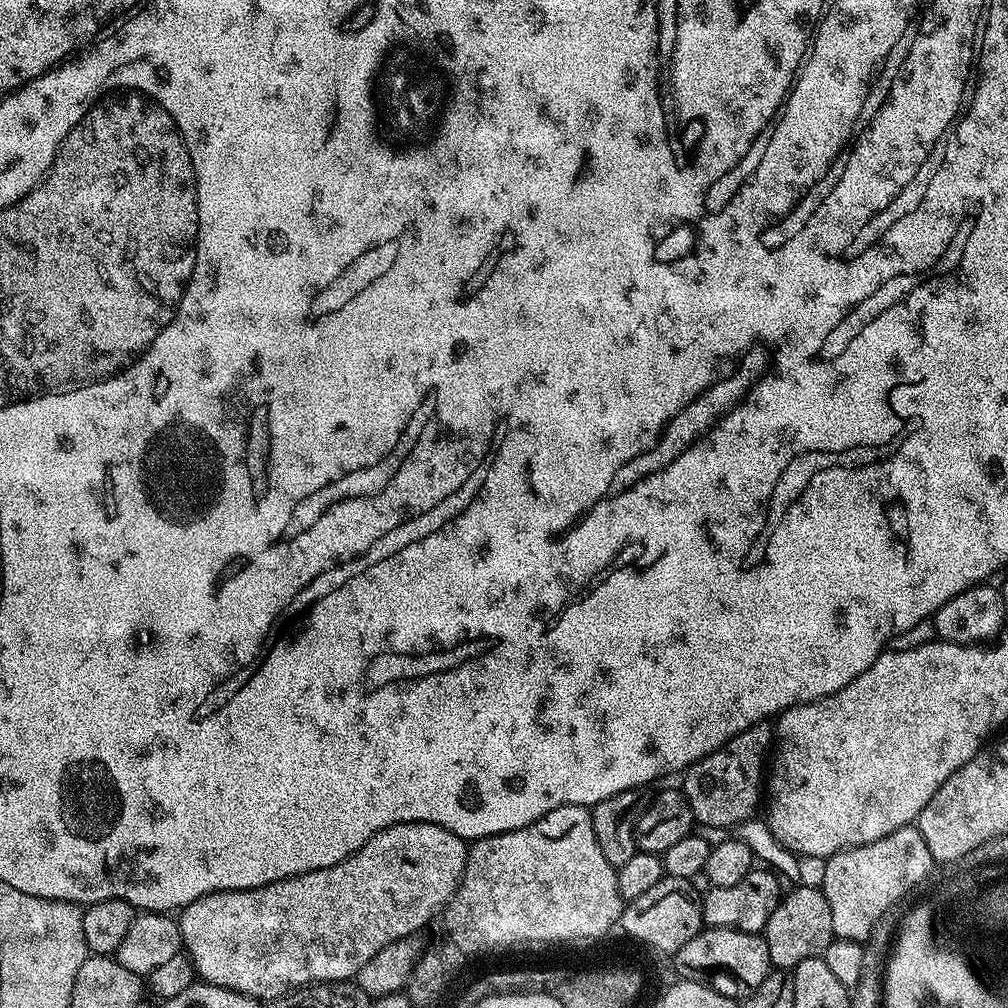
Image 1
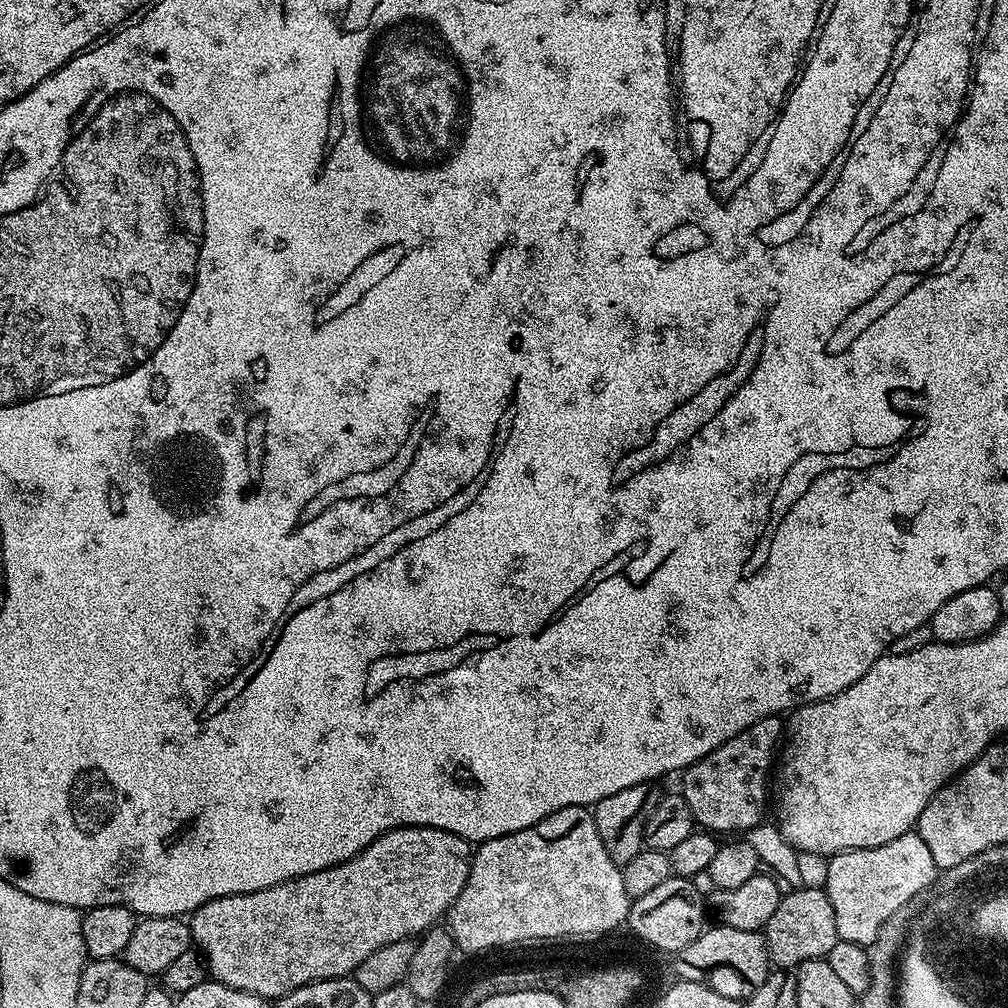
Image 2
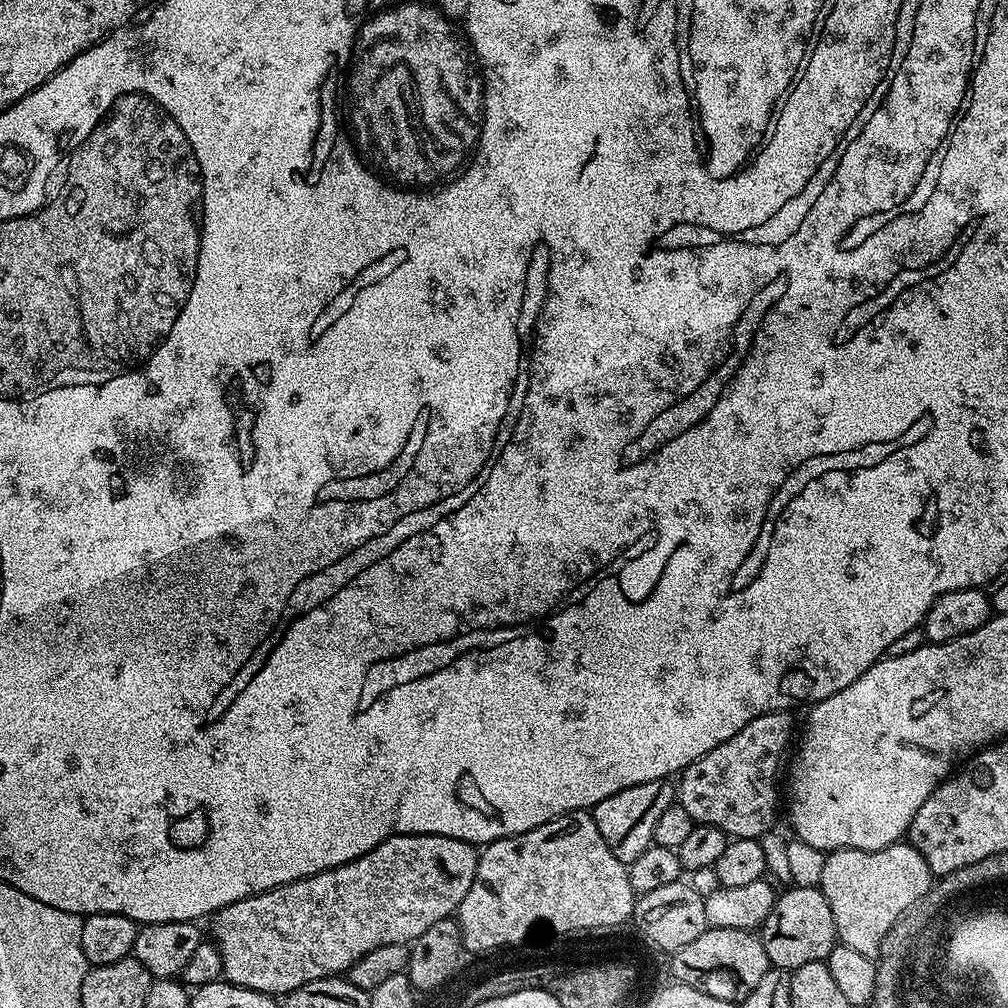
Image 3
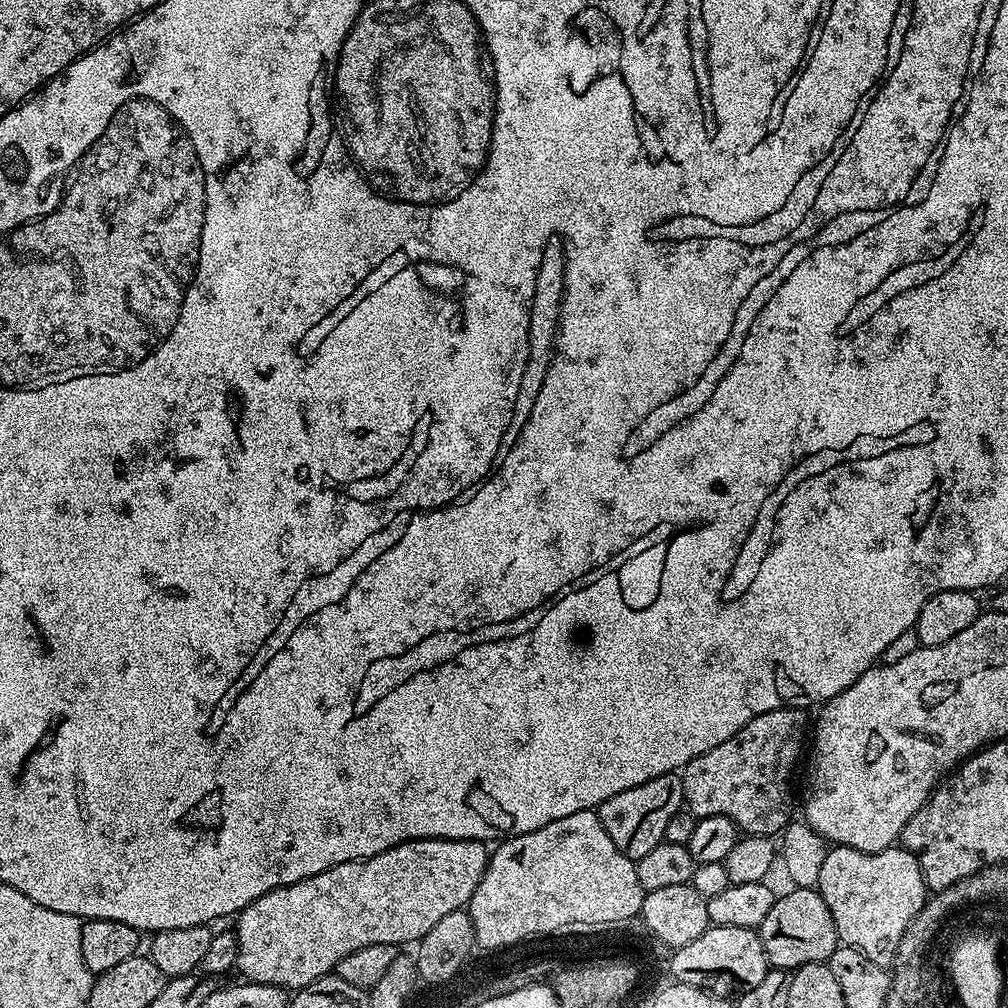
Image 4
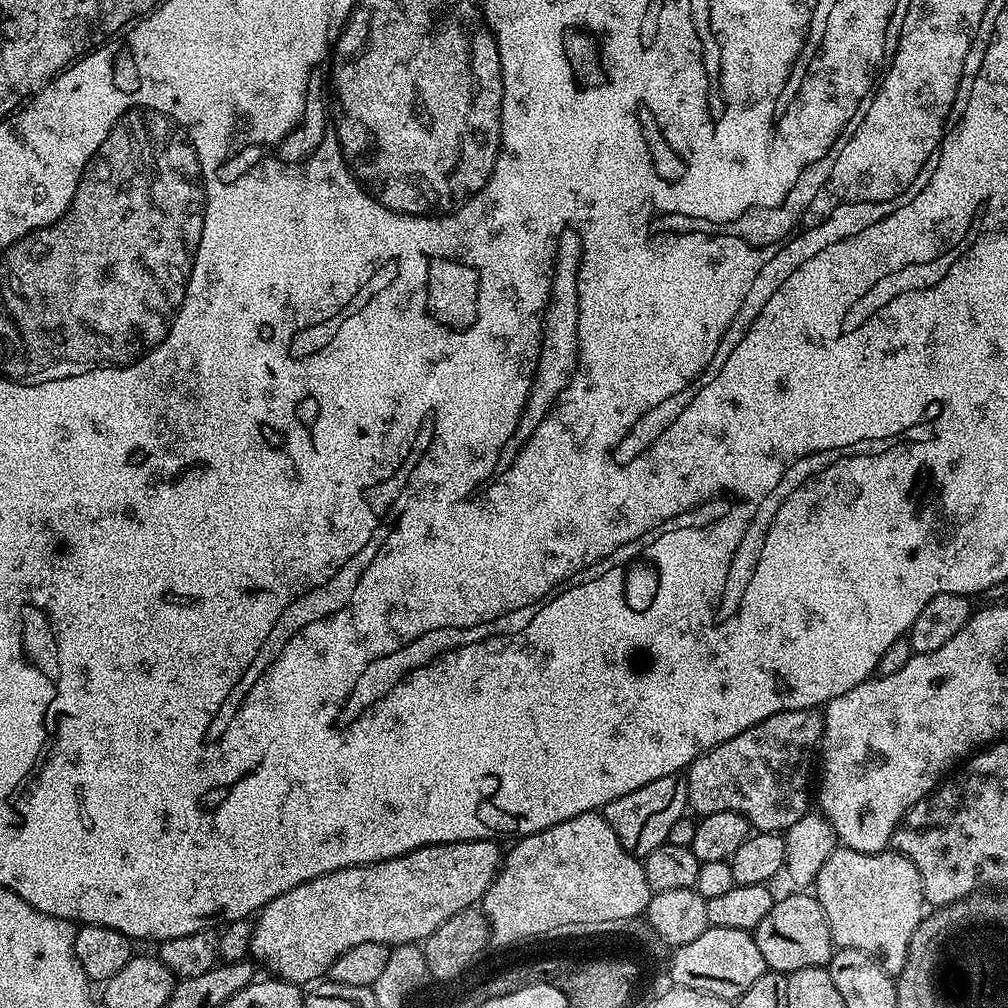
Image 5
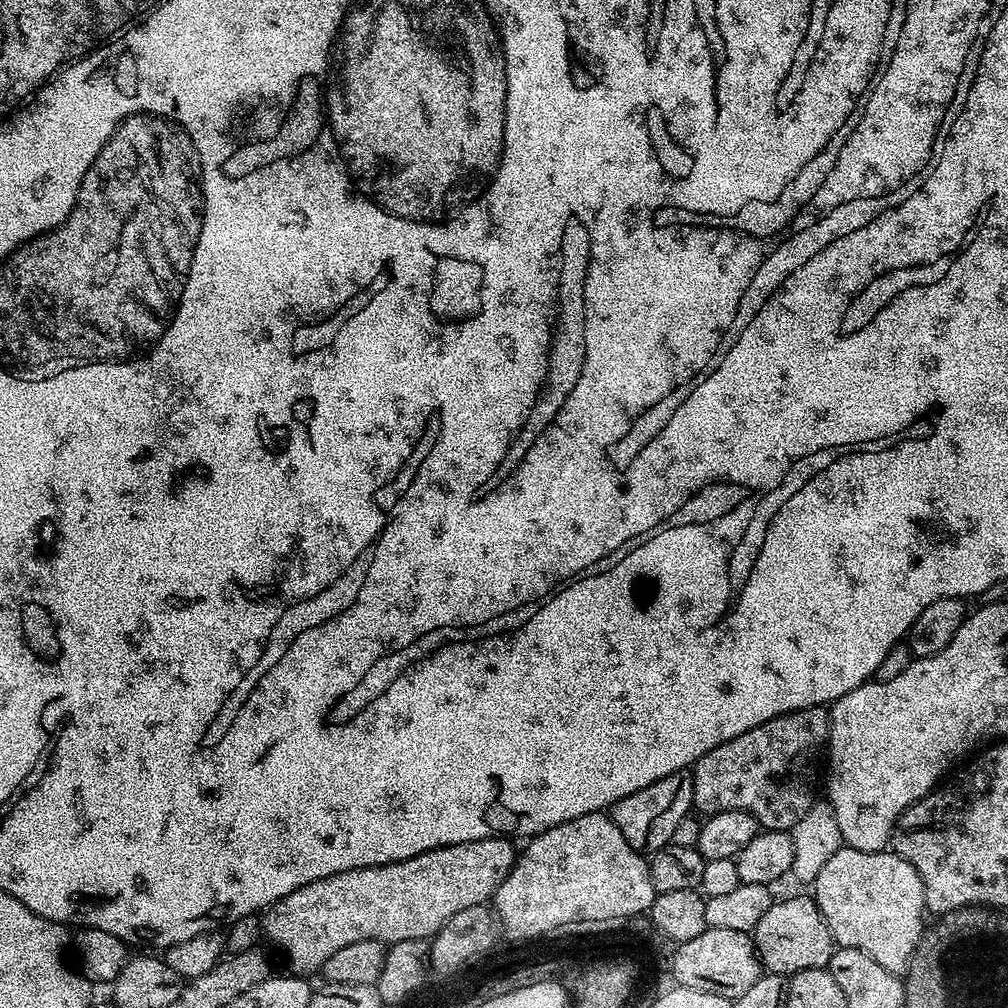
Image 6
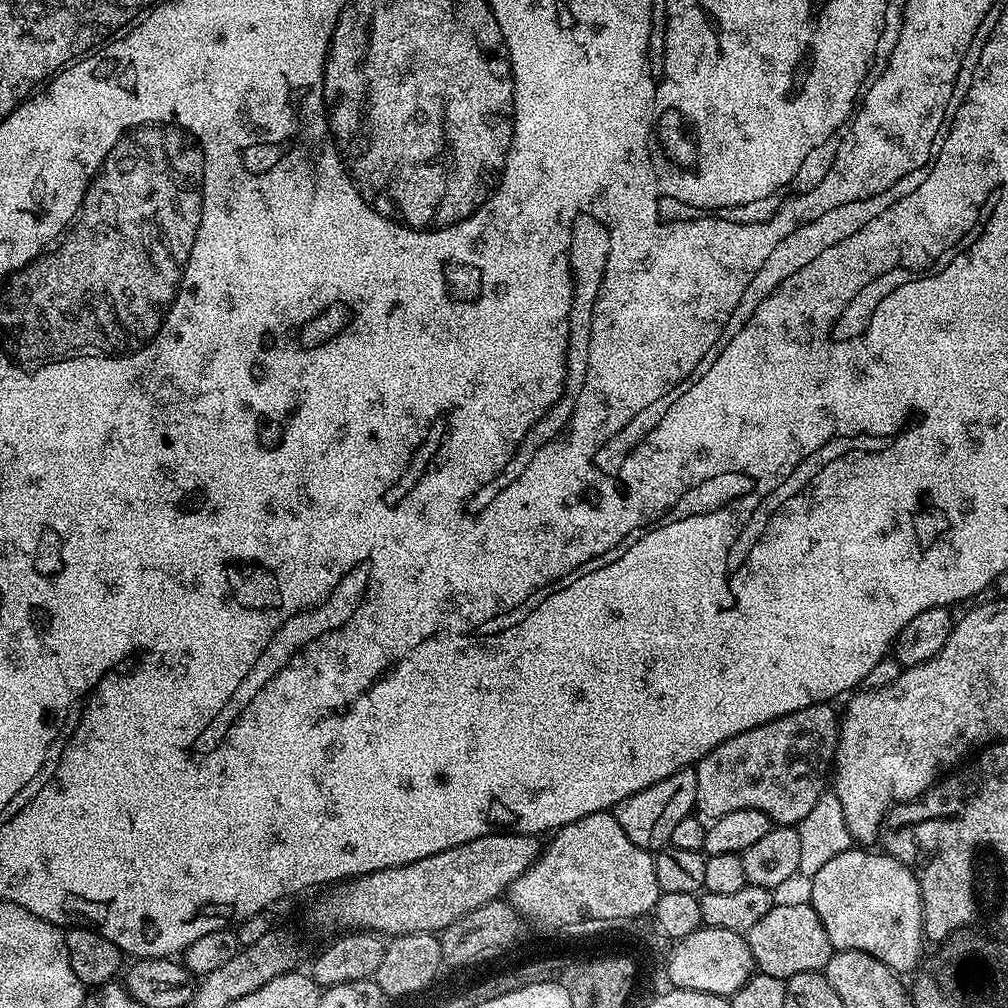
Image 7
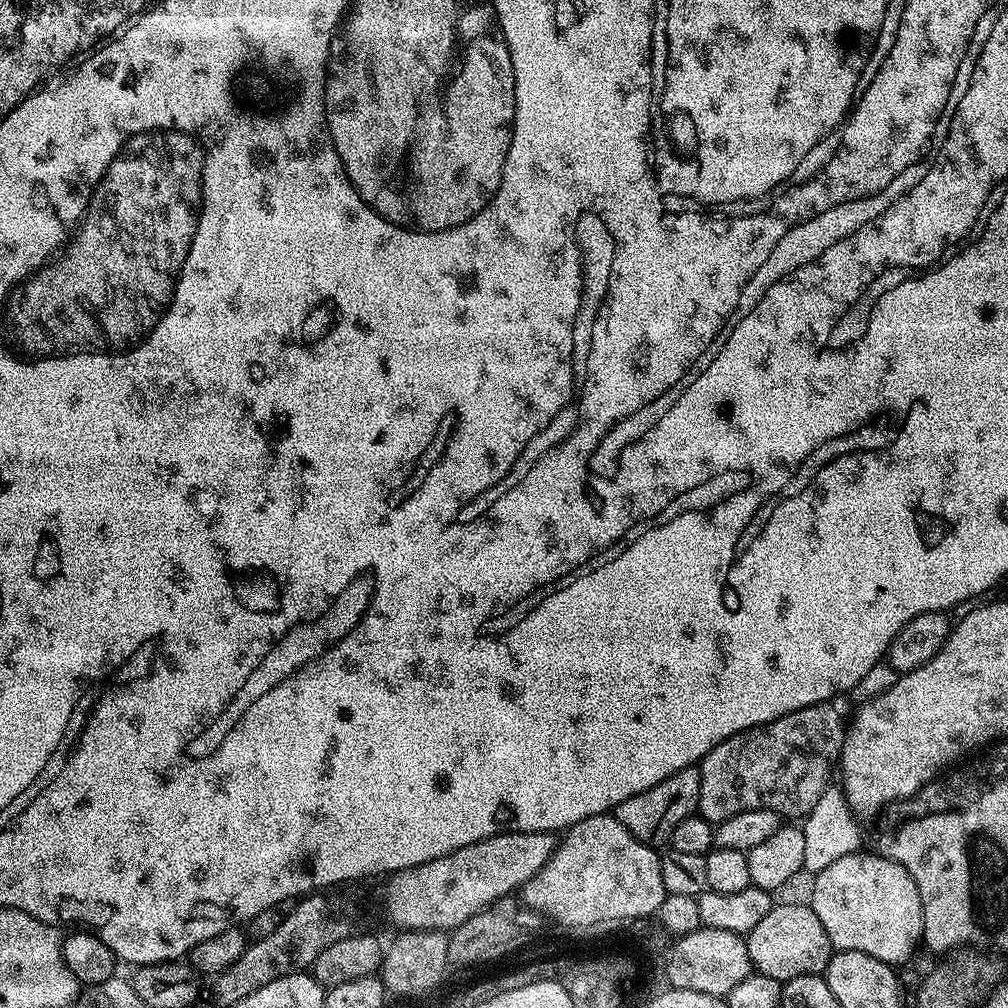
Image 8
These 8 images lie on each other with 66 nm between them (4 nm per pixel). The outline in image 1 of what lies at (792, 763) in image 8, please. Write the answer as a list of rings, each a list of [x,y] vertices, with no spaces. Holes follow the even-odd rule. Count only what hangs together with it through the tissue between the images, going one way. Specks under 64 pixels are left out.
[[[771,723],[755,724],[742,734],[730,738],[718,750],[701,758],[683,773],[682,791],[697,825],[709,824],[712,828],[739,826],[743,820],[757,815],[756,807],[762,804],[762,785],[766,780],[766,757],[774,744]]]

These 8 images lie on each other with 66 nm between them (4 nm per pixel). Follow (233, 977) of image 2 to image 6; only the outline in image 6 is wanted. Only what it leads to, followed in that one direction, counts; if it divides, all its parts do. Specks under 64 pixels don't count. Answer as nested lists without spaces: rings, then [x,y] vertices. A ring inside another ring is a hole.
[[[491,836],[485,840],[435,848],[397,864],[355,868],[318,878],[286,894],[286,898],[267,909],[262,920],[263,939],[268,939],[288,959],[288,964],[292,967],[289,969],[296,974],[319,973],[326,958],[332,957],[337,950],[342,950],[342,946],[350,946],[350,942],[379,940],[391,946],[403,940],[427,941],[436,935],[436,931],[447,920],[454,918],[458,910],[466,910],[466,906],[478,906],[495,897],[496,887],[516,862],[518,852],[515,847],[512,849],[511,843],[511,839]]]

